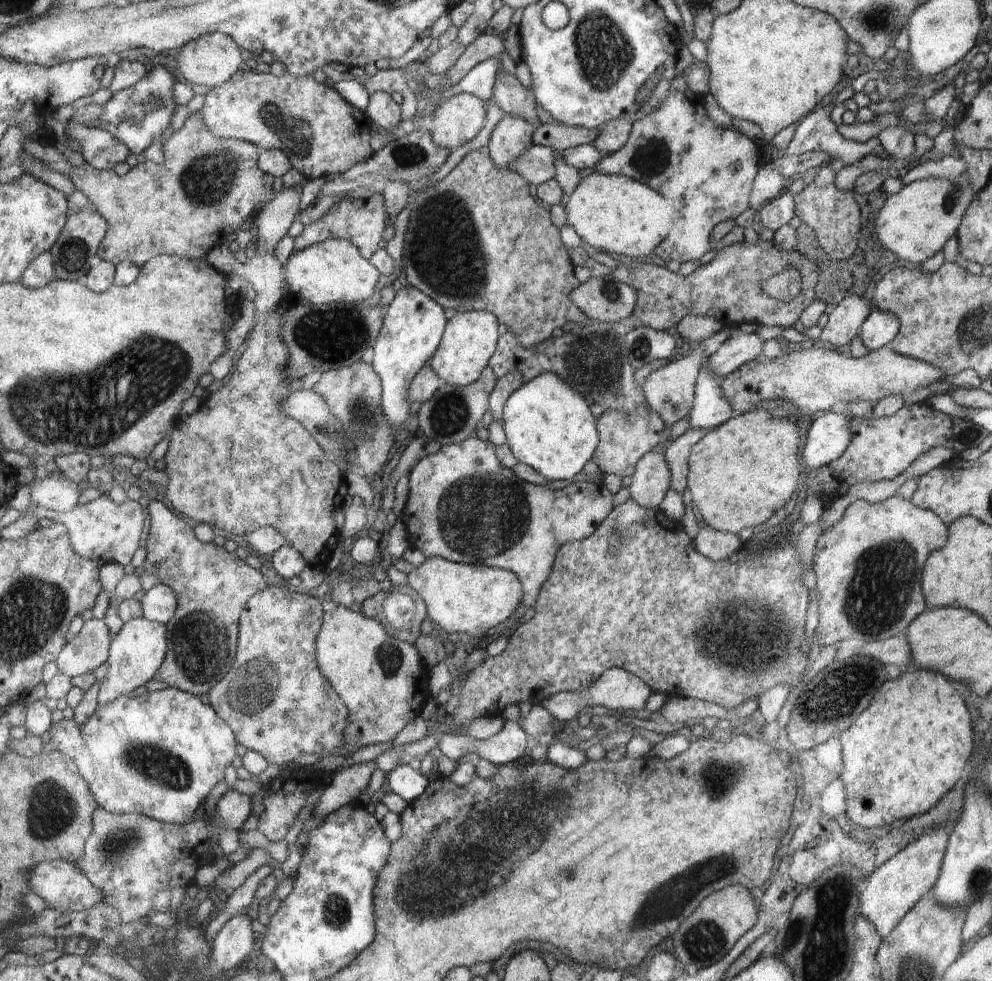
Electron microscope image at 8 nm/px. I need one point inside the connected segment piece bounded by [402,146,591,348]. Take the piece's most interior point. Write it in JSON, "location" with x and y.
{"location":[477,241]}

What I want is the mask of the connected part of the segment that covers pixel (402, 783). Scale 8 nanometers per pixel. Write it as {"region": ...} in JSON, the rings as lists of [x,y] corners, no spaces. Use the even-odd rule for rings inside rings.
{"region":[[[407,763],[399,764],[387,773],[387,791],[401,796],[407,803],[416,800],[426,790],[428,783],[426,776]]]}

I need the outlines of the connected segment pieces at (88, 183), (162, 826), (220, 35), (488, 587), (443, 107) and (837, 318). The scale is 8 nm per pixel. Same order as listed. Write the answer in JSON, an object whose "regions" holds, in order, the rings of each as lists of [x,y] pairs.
{"regions":[[[[203,110],[190,115],[185,125],[176,132],[170,132],[163,142],[165,155],[163,163],[148,159],[136,165],[127,175],[117,174],[112,169],[100,170],[90,163],[73,167],[70,178],[76,188],[90,198],[90,205],[108,219],[107,238],[100,245],[99,256],[116,266],[128,259],[138,266],[146,266],[158,254],[181,256],[182,258],[202,258],[210,250],[231,241],[232,232],[238,228],[240,220],[254,216],[254,208],[275,197],[273,176],[260,170],[259,148],[251,142],[216,136],[206,122]]],[[[232,789],[219,800],[213,817],[208,819],[207,814],[201,814],[193,823],[182,826],[138,813],[116,814],[100,806],[95,812],[94,830],[87,842],[87,852],[76,864],[103,890],[104,904],[117,908],[124,923],[144,921],[152,913],[179,912],[185,890],[196,881],[200,868],[213,864],[218,857],[214,844],[220,842],[220,832],[225,828],[244,831],[248,818],[252,818],[252,806],[256,806],[256,798]]],[[[215,32],[200,37],[198,40],[187,44],[178,57],[179,77],[190,85],[204,84],[204,86],[221,87],[232,80],[234,72],[242,64],[242,52],[238,50],[239,45],[223,32]]],[[[427,557],[421,566],[413,567],[412,572],[409,572],[407,576],[408,586],[422,597],[427,606],[427,616],[444,635],[457,632],[480,637],[490,628],[508,620],[514,614],[514,610],[520,606],[520,600],[522,600],[522,586],[520,586],[519,577],[512,571],[488,565],[465,565],[440,557]]],[[[455,93],[450,98],[446,98],[434,109],[434,115],[428,122],[429,133],[432,142],[437,147],[448,149],[449,152],[456,150],[459,146],[466,144],[476,137],[482,130],[486,121],[486,104],[472,93]]],[[[863,296],[845,297],[829,314],[828,323],[823,328],[819,339],[824,340],[827,347],[834,349],[848,344],[859,335],[862,323],[872,308],[872,302],[866,301]]]]}

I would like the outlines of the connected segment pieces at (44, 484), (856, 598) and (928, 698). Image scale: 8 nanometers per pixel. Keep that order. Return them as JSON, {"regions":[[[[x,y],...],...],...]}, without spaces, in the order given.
{"regions":[[[[52,474],[38,479],[31,492],[32,502],[37,507],[46,507],[50,510],[68,512],[74,510],[80,504],[82,491],[66,476]]],[[[896,495],[881,503],[854,501],[840,520],[830,525],[815,545],[815,576],[817,578],[819,621],[813,636],[813,656],[828,644],[839,640],[883,641],[902,635],[904,628],[926,610],[920,580],[928,555],[947,544],[949,528],[935,513],[916,506],[910,499]]],[[[911,668],[896,680],[884,682],[868,708],[856,722],[839,736],[842,744],[843,770],[839,780],[846,790],[846,818],[854,828],[880,828],[901,818],[930,812],[938,800],[958,782],[964,764],[972,754],[974,728],[970,712],[954,682],[934,670]]]]}

